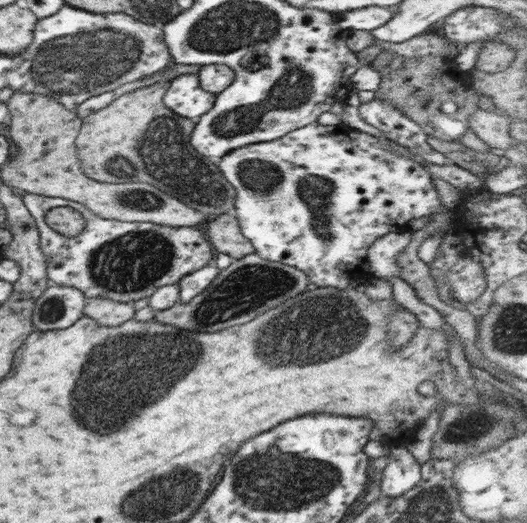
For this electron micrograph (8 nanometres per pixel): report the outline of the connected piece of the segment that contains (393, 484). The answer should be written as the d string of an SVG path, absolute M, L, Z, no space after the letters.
M387 444L389 462L381 470L379 488L382 496L393 498L407 492L420 477L420 464L402 447Z

